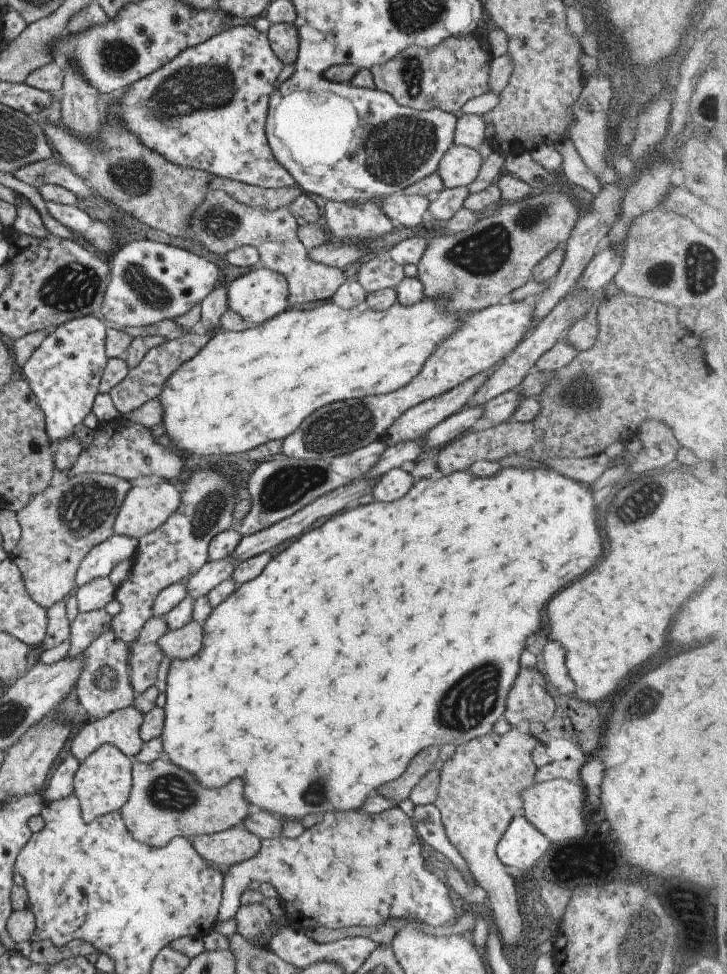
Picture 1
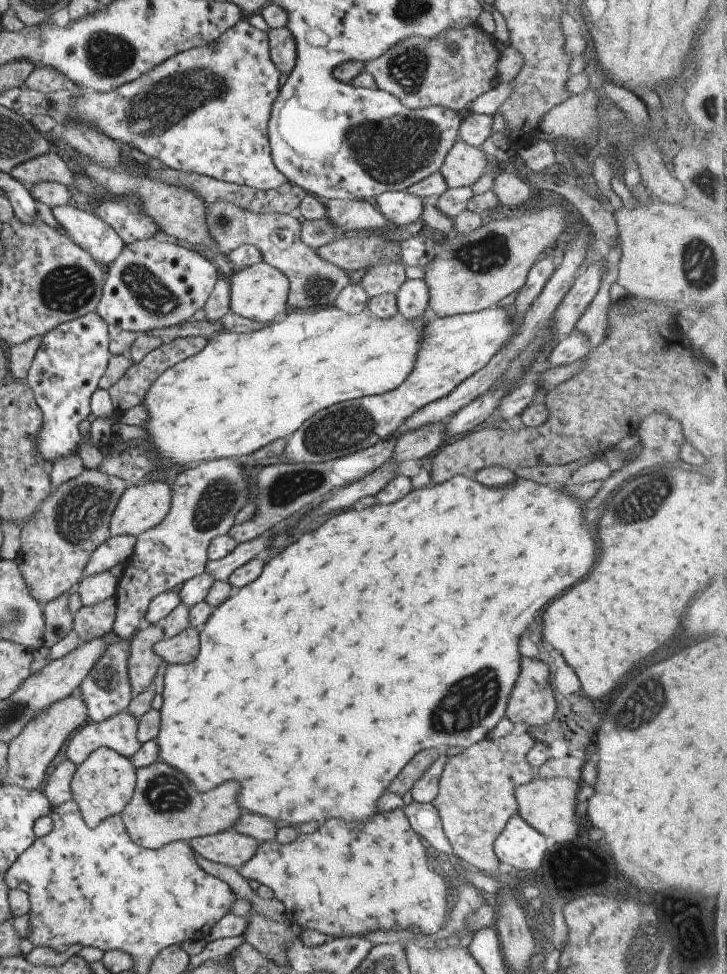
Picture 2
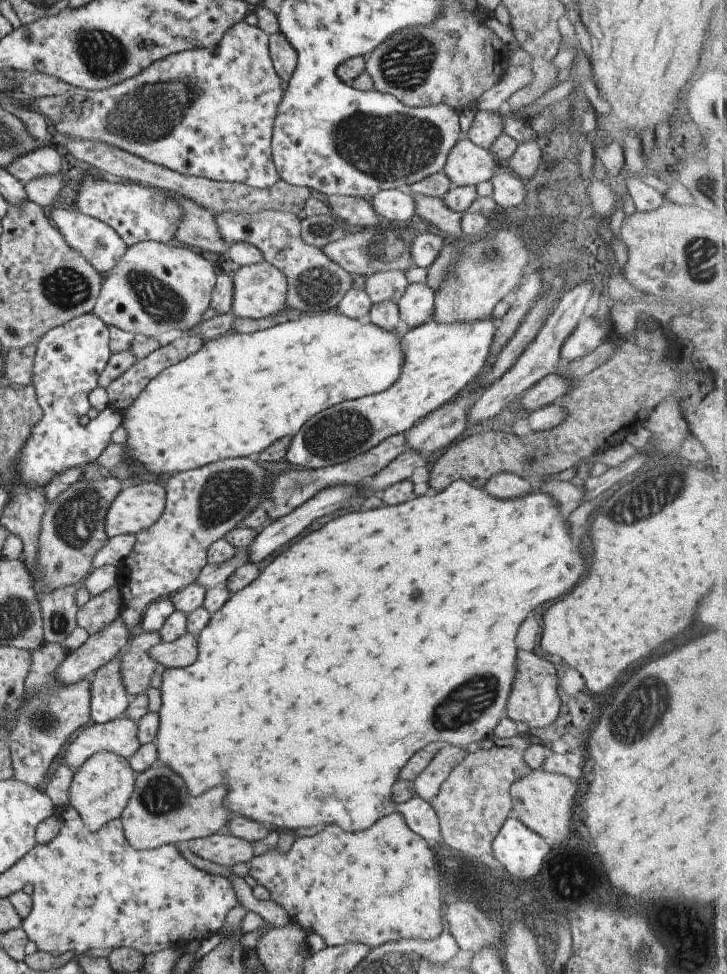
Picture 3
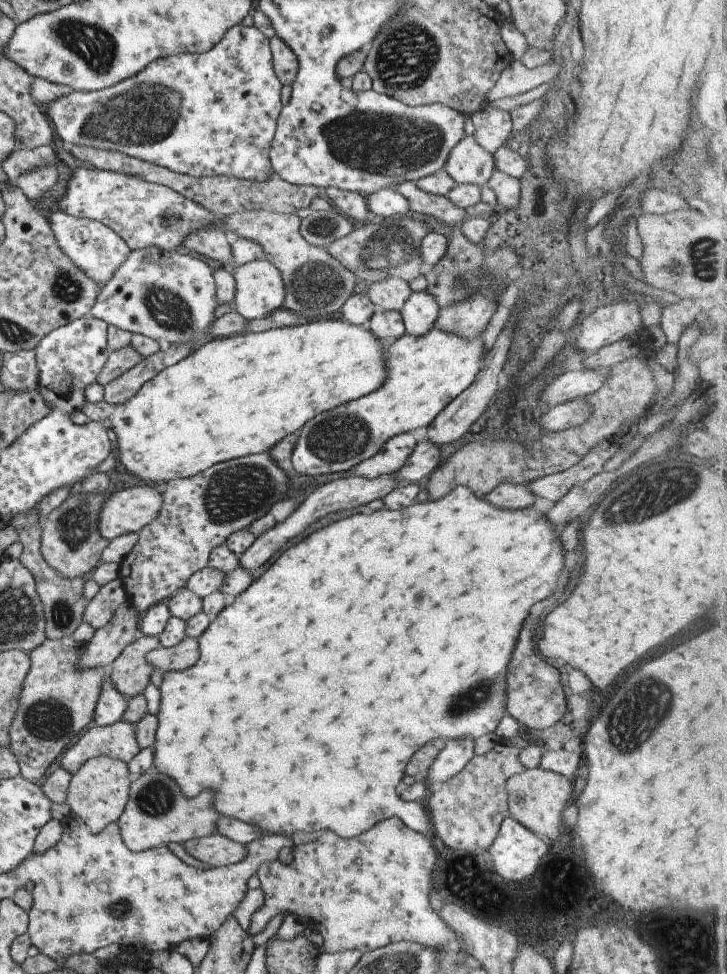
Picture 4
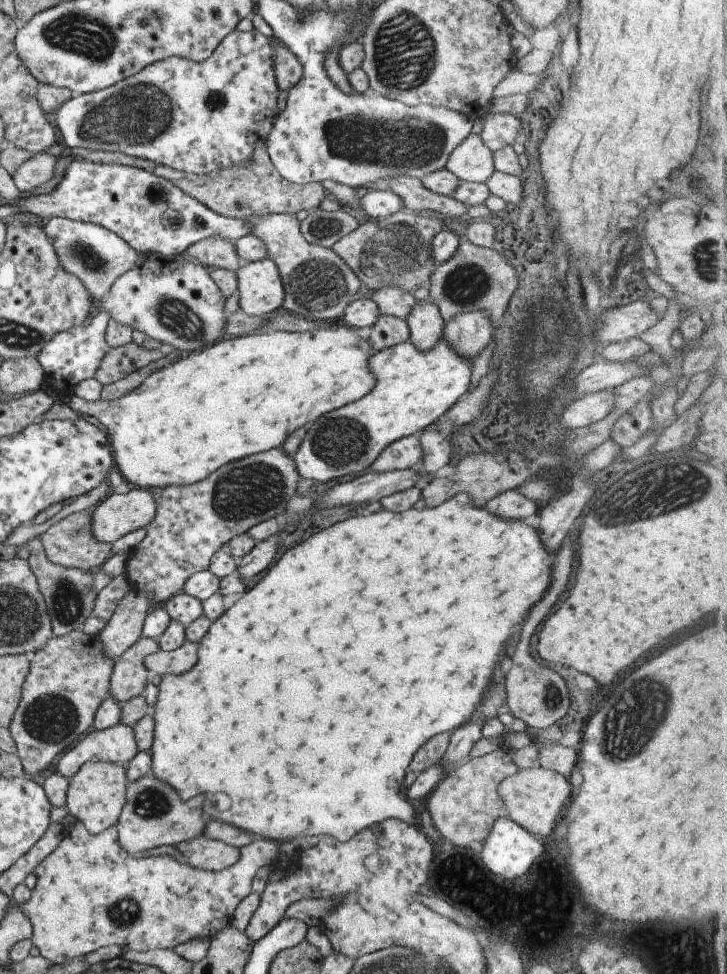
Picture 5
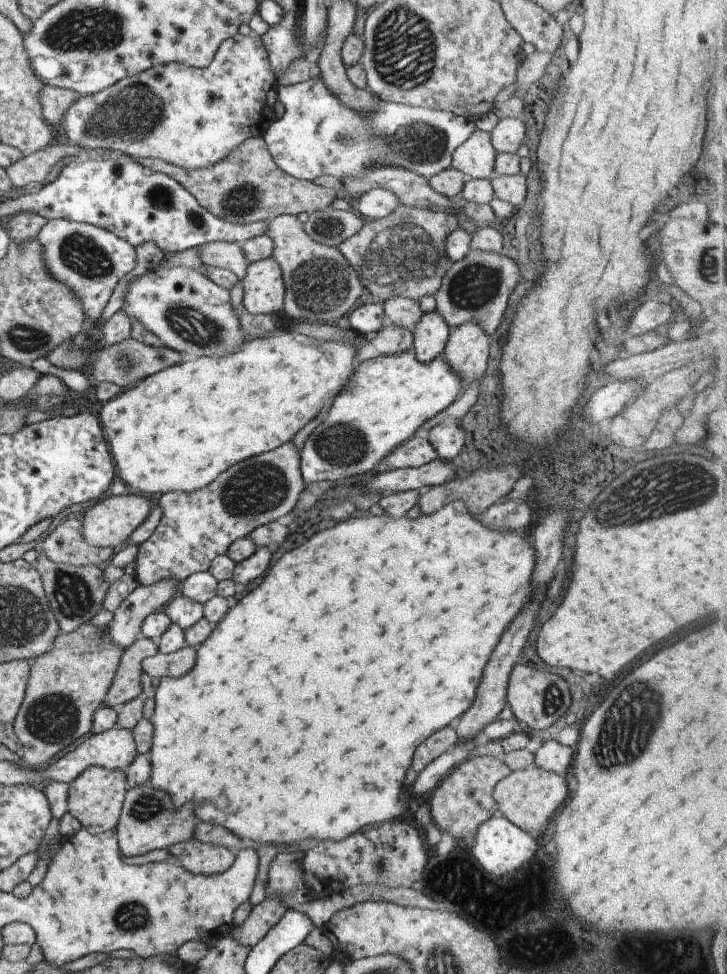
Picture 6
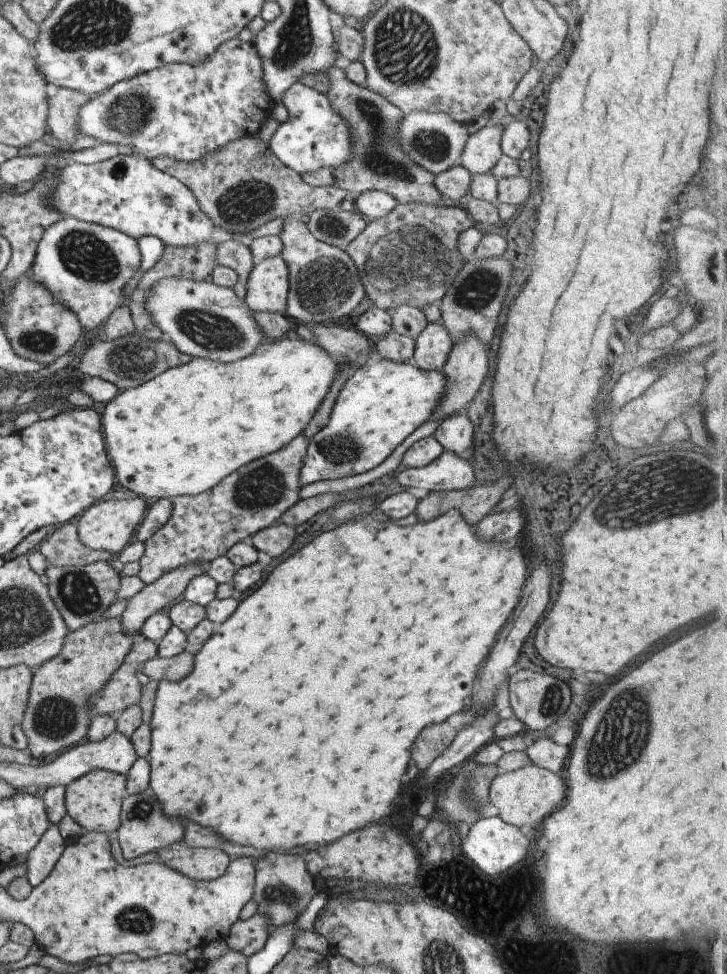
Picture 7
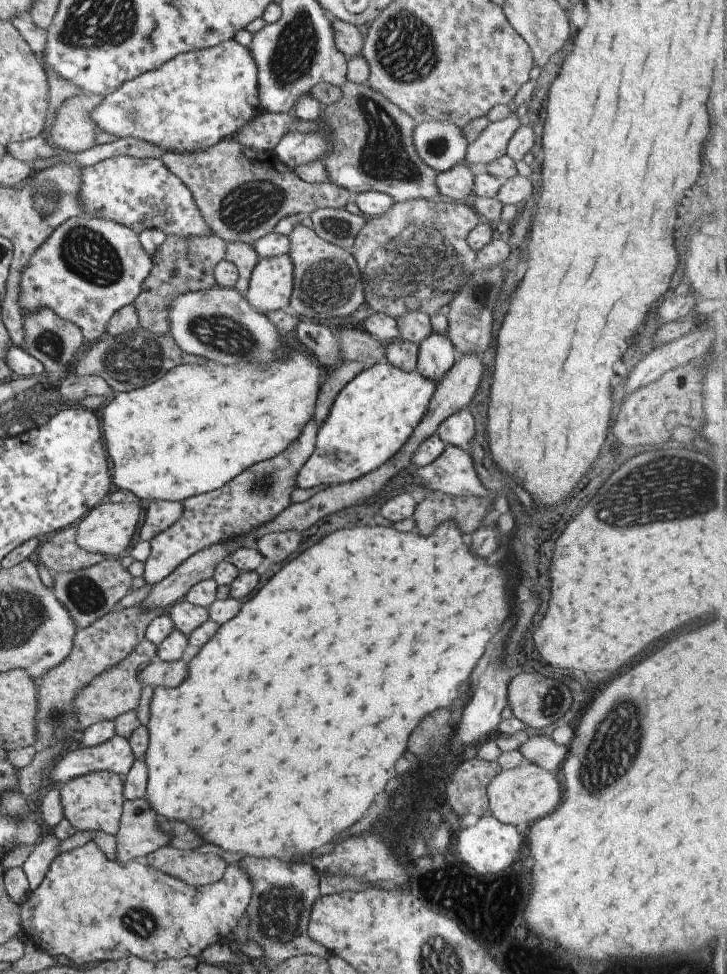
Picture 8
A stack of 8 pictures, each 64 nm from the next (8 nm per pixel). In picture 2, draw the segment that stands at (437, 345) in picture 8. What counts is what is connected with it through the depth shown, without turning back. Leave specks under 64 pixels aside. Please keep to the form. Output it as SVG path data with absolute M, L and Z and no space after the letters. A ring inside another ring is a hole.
M406 279L396 292L396 309L407 320L416 320L428 313L428 302L429 292L423 279Z

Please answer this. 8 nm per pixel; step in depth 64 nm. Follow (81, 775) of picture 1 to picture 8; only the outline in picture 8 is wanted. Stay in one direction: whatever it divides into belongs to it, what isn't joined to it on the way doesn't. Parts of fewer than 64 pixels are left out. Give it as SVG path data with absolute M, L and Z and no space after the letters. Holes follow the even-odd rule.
M108 771L91 772L59 785L60 804L65 820L77 831L115 835L118 830L124 795L123 777Z

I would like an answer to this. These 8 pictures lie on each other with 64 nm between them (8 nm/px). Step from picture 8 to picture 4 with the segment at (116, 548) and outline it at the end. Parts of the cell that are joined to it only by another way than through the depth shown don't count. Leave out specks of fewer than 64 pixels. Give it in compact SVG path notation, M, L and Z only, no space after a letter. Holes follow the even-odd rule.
M142 483L113 492L103 502L97 532L108 541L138 532L157 516L160 508L161 494L152 485Z

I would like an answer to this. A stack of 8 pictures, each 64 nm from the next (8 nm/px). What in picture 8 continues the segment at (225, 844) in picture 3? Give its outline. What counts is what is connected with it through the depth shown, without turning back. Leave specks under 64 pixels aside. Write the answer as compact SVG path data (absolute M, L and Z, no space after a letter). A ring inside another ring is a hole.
M169 845L151 852L141 859L148 866L161 868L171 876L183 880L187 885L202 886L221 879L226 863L221 856L207 852L183 851Z

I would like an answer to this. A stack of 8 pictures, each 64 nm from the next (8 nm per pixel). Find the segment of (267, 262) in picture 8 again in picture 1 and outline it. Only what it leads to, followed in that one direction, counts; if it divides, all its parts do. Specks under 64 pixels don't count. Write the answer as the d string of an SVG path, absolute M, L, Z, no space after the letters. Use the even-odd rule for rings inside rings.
M256 266L229 282L227 288L227 308L236 312L247 324L260 325L267 319L287 309L286 298L288 293L287 281L282 274Z

